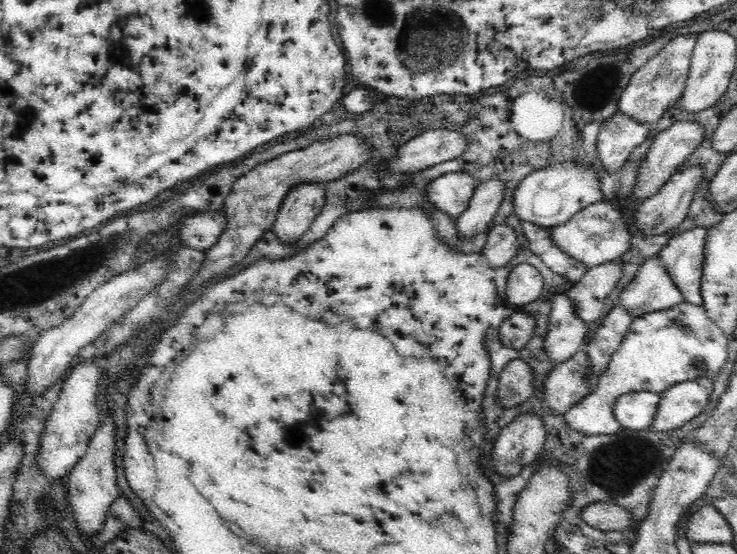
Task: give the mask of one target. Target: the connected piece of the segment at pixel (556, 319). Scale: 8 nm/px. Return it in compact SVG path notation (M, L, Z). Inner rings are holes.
M565 294L551 298L549 311L543 330L542 349L554 366L566 362L584 347L588 326L576 317L574 305Z

